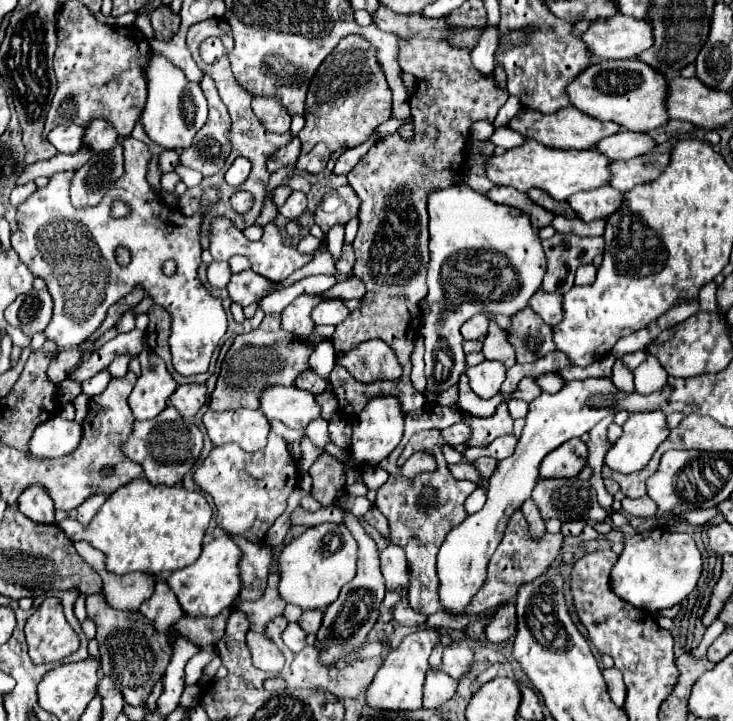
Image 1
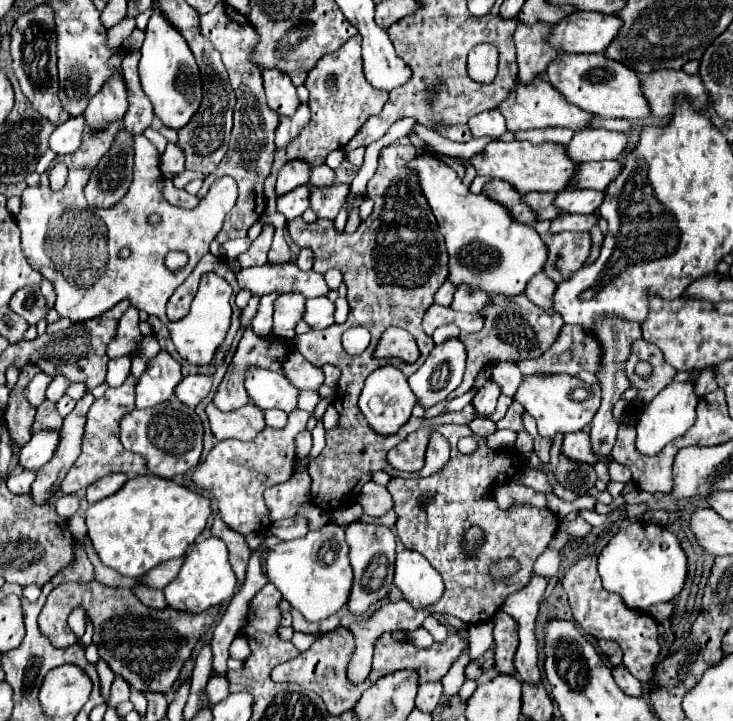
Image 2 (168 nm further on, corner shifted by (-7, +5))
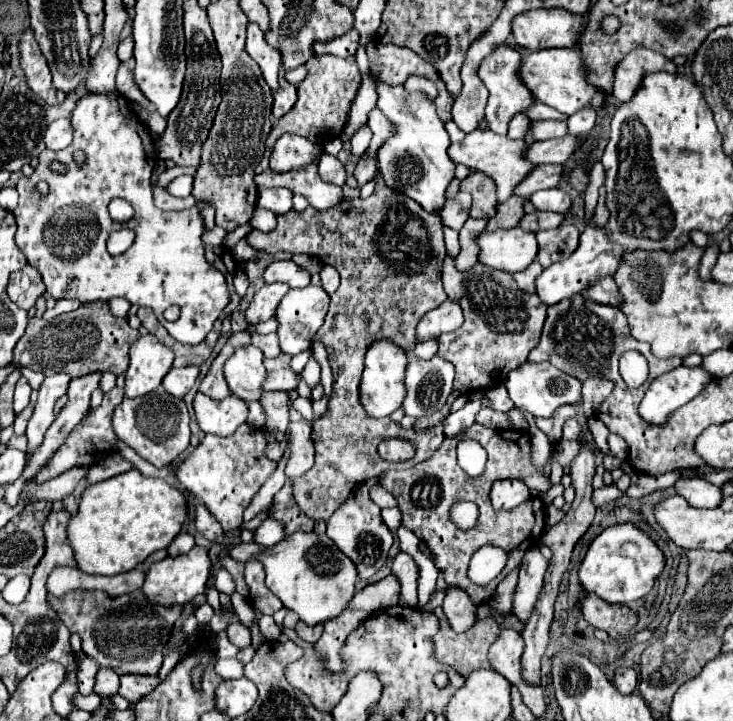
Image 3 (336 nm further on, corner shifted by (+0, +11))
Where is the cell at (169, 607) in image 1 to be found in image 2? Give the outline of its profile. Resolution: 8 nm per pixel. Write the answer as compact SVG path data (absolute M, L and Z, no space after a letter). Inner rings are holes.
M134 587L132 591L134 591L134 595L136 595L146 607L152 607L152 609L164 609L164 607L166 607L166 603L164 603L164 593L158 591L158 589Z

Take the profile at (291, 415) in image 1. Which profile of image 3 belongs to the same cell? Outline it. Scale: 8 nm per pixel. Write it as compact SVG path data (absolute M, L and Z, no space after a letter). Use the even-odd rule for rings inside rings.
M253 345L237 349L225 361L223 375L233 395L241 397L243 401L259 401L263 393L261 383L265 379L263 353Z

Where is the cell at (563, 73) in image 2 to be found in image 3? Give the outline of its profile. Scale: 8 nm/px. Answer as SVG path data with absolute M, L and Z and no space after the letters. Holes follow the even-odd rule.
M541 49L541 51L529 53L529 57L521 59L517 75L521 83L525 83L525 87L531 89L537 101L565 115L573 115L575 111L583 109L589 103L595 109L601 109L601 105L605 103L605 95L597 87L591 87L585 81L585 73L581 67L581 53L577 49Z

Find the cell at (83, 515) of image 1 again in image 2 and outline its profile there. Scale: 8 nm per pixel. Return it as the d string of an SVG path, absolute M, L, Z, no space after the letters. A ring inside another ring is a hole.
M112 473L112 475L108 475L108 477L104 477L104 479L96 481L96 483L92 483L88 487L86 501L88 503L96 503L96 501L100 501L104 497L110 497L112 493L116 493L126 483L126 479L128 477L124 473Z

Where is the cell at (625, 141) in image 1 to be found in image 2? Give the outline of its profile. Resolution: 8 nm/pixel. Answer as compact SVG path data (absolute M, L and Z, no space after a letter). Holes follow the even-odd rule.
M606 129L578 131L568 143L568 157L576 163L618 159L628 145L628 135Z

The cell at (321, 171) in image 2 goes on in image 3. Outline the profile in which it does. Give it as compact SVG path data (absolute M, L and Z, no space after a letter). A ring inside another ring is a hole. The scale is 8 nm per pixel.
M323 153L319 157L319 175L323 181L339 185L339 187L343 187L347 181L347 171L345 171L343 163L329 153Z

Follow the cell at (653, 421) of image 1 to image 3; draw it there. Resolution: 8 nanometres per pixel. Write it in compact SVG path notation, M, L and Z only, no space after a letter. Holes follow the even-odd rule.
M679 365L655 377L639 405L641 417L647 423L663 425L669 413L673 413L675 409L697 397L705 389L705 385L711 383L711 379L713 377L701 365L699 367Z

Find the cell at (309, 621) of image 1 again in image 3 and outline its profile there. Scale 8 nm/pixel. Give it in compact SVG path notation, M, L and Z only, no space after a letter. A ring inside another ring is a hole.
M297 623L297 627L295 627L295 631L297 631L297 635L303 639L303 641L307 641L307 643L315 643L319 637L321 637L321 633L323 633L323 625L315 625L315 627L309 627L309 625L305 625L305 623Z

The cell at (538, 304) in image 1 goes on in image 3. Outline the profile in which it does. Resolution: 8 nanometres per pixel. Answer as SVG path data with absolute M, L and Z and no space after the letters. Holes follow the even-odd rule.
M533 261L533 263L529 265L529 269L525 269L525 271L521 271L521 273L513 273L513 279L517 281L517 285L519 285L523 291L535 293L535 279L541 275L541 271L543 271L543 267L539 265L539 261Z

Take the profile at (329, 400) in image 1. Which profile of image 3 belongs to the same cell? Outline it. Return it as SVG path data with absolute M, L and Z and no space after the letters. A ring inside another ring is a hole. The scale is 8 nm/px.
M263 393L261 407L267 417L269 427L277 427L279 431L285 431L289 427L289 409L287 409L287 393Z

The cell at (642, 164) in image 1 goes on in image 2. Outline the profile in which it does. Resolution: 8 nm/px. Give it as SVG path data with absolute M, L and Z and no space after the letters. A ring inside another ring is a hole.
M596 161L596 163L582 163L578 167L576 175L576 187L578 189L596 189L606 191L608 183L620 175L622 163L620 161Z

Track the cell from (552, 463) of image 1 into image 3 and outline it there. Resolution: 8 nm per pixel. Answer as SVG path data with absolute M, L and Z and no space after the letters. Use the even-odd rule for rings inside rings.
M575 417L565 421L565 425L563 425L563 439L579 439L579 437L581 437L579 421Z

